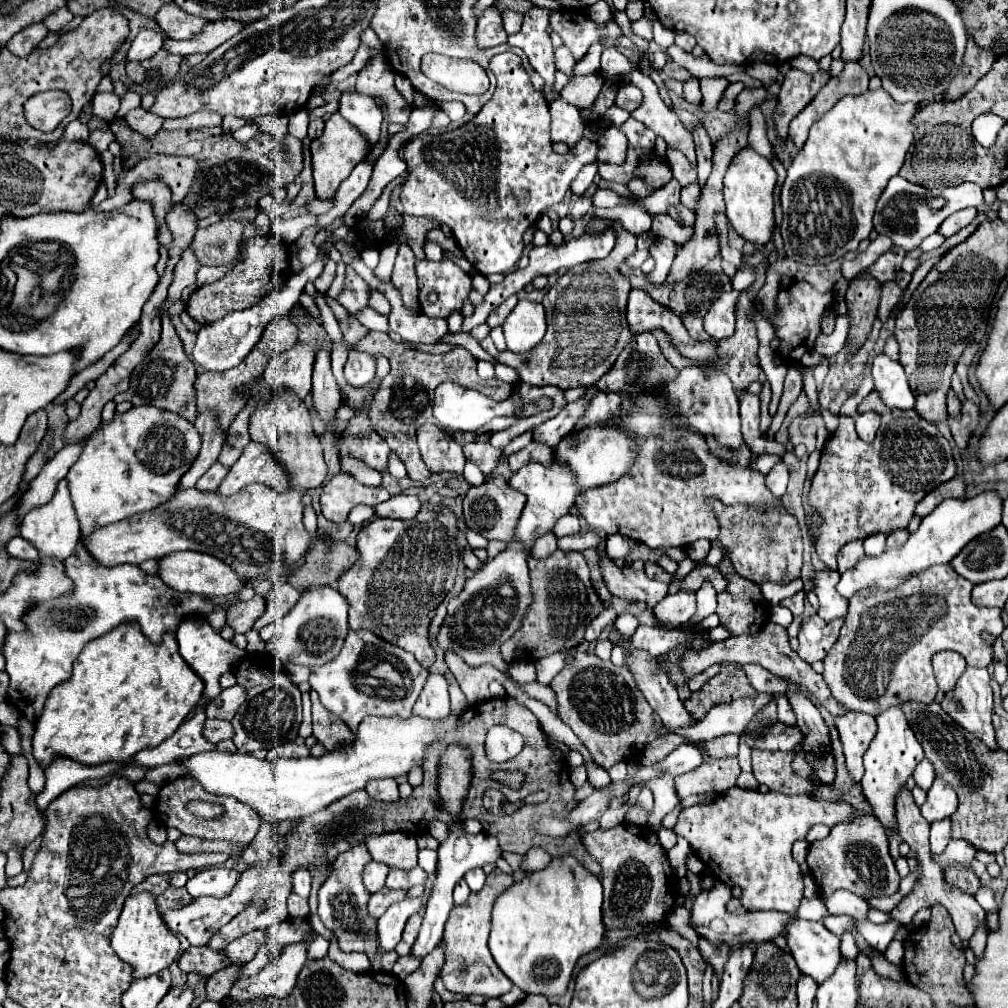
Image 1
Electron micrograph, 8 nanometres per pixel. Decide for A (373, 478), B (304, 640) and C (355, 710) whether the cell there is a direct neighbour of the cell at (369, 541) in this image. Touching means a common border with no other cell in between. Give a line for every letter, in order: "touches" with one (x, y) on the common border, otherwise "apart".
A: apart
B: touches (348, 603)
C: touches (392, 644)

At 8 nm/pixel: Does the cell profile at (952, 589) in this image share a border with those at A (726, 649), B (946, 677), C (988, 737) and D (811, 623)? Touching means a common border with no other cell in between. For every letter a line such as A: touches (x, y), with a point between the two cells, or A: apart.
A: touches (831, 695)
B: touches (938, 652)
C: touches (977, 666)
D: touches (836, 640)

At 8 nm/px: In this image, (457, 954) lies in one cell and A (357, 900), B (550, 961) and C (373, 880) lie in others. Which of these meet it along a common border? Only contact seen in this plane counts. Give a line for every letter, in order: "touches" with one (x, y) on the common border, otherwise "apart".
A: apart
B: touches (489, 933)
C: apart

